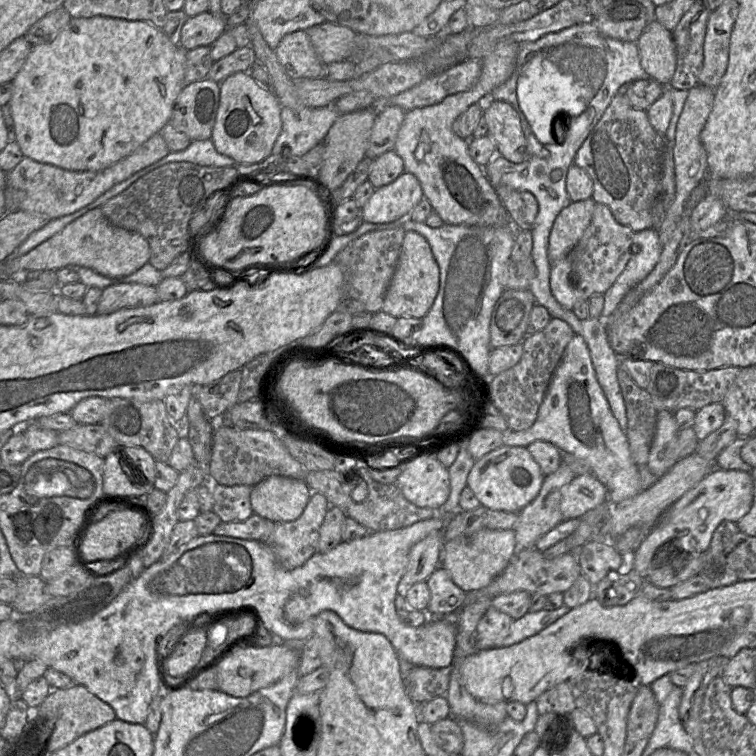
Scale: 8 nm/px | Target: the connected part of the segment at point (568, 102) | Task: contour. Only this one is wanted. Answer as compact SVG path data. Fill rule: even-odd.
M592 21L575 24L548 33L534 41L519 44L514 73L491 92L489 100L507 102L516 110L530 156L522 163L513 163L497 153L483 170L494 188L504 185L518 191L529 191L536 198L538 213L530 229L535 276L529 290L534 295L536 303L544 306L551 317L567 322L575 334L584 338L597 381L613 416L626 434L626 407L617 379L620 357L608 342L605 321L624 296L645 279L659 261L663 247L659 242L658 231L650 228L634 234L632 256L628 264L615 283L603 294L604 307L600 319L581 320L573 310L564 308L555 299L550 287L551 265L548 244L554 220L560 211L571 203L566 190L566 178L569 167L574 164L577 151L619 90L649 75L641 66L636 42L623 42L606 37L599 32ZM554 170L562 171L558 181L552 180Z

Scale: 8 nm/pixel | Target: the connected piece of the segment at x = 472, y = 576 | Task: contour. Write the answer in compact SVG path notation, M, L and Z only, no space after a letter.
M483 529L472 536L459 536L442 547L440 566L449 573L452 581L464 592L477 591L489 585L509 564L514 556L513 530Z

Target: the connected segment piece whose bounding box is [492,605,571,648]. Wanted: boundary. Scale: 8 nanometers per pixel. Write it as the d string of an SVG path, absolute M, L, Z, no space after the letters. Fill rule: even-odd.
M562 605L555 610L543 609L538 612L527 612L521 618L513 620L509 634L501 642L494 642L492 648L507 647L519 643L539 633L570 610L569 607Z

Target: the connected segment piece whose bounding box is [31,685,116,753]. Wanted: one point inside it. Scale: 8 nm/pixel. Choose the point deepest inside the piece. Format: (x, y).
(69, 713)

